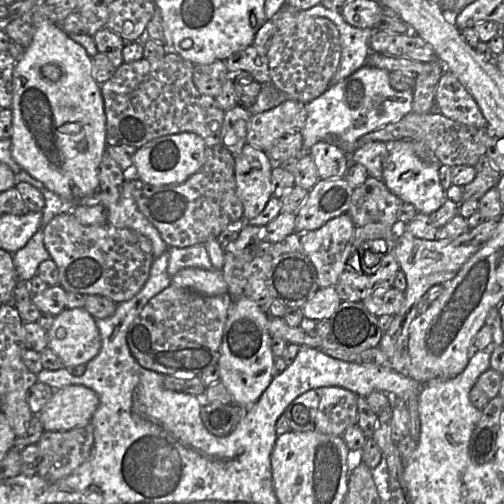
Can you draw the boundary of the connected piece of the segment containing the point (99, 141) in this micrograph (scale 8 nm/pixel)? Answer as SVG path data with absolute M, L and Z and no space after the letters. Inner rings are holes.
M31 10L31 23L32 23L32 25L34 27L34 35L33 35L32 42L27 48L24 49L24 53L23 53L22 57L19 58L18 60L16 60L15 64L13 65L13 67L11 69L12 82L13 82L13 99L12 99L12 105L11 105L11 111L12 111L12 135L11 135L11 139L10 139L11 140L11 156L14 159L14 161L21 167L22 170L26 171L34 179L40 181L45 186L45 188L47 188L48 190L56 193L62 199L64 199L66 202L68 202L70 204L72 204L73 206L75 206L75 205L101 204L98 197L96 196L96 193L99 190L99 165L100 165L100 162L102 160L103 154L107 150L107 146L108 146L107 142L106 142L106 115L105 115L104 101L103 101L103 97L102 97L102 94L101 94L100 85L94 80L94 78L92 76L91 57L88 55L86 50L81 45L79 45L78 43L76 43L75 41L70 39L68 37L68 34L58 24L55 24L55 23L47 20L45 17L43 17L41 15L32 15L32 10ZM47 64L56 65L60 69L61 76L57 81L50 81L50 80L48 80L48 79L46 79L46 78L44 78L42 76L41 69L42 69L43 66L45 66Z

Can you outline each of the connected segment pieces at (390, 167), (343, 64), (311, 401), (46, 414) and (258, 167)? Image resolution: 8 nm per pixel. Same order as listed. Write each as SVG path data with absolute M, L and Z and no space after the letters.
M396 140L386 142L388 154L383 163L382 181L387 188L397 195L403 202L411 203L418 213L430 215L438 210L448 199L446 190L439 178L439 164L423 162L414 152L411 141Z
M321 3L305 13L309 16L324 17L337 27L341 42L341 60L339 68L328 84L328 88L347 78L367 64L371 53L370 40L374 33L372 28L357 28L345 21L340 12L325 8Z
M321 387L297 397L285 410L290 429L296 432L315 431L342 436L344 431L357 423L358 395L341 387Z
M72 384L54 391L52 397L37 415L45 431L68 431L90 423L99 406L99 397L90 388Z
M245 144L241 153L234 157L237 195L243 205L243 219L246 221L259 215L273 196L271 184L271 162L266 152Z

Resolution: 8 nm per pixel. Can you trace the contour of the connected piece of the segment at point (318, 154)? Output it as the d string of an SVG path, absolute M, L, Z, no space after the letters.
M319 141L309 150L320 179L344 178L350 165L348 154L332 142Z

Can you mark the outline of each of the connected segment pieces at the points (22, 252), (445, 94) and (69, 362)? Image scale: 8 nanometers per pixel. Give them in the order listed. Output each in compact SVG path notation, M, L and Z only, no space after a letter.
M38 230L27 244L12 254L18 281L29 281L37 275L39 264L51 259L44 246L44 234Z
M444 70L438 82L435 106L442 115L456 122L476 128L488 126L473 96L449 70Z
M84 307L68 309L55 316L47 331L48 348L63 362L63 368L87 364L101 349L96 319Z

